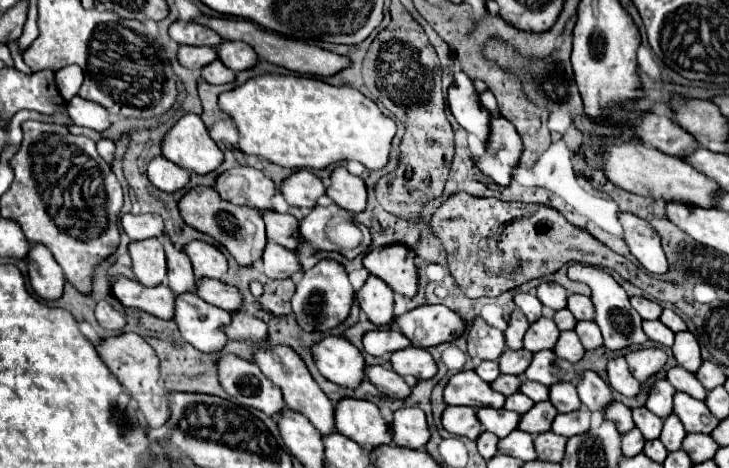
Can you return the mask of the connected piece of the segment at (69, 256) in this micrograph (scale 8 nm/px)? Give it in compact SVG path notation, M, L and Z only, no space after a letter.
M23 122L23 142L9 162L15 172L11 188L1 196L1 216L21 224L27 240L45 244L63 268L65 278L81 292L91 292L91 274L95 264L115 252L119 246L119 216L123 206L121 186L111 172L111 166L95 150L95 142L87 136L73 136L65 126L45 122Z

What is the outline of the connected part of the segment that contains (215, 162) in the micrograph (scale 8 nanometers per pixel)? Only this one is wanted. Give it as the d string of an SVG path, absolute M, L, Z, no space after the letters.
M183 114L161 140L161 154L181 168L207 174L219 168L223 152L211 140L203 120L197 114Z

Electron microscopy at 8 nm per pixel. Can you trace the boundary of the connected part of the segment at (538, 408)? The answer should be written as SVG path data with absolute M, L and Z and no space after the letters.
M537 402L531 410L527 410L527 414L521 414L517 428L523 432L529 432L529 434L547 432L551 428L555 414L557 414L557 410L551 402Z

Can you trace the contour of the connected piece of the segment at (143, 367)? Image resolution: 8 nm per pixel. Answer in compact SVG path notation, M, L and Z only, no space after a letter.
M123 332L119 336L109 336L103 338L99 344L95 344L97 354L105 362L105 366L119 378L119 382L129 390L131 398L135 398L143 418L151 428L159 428L165 424L169 418L169 406L167 406L167 390L161 384L161 374L159 374L159 360L151 346L139 338L139 334L133 332Z

